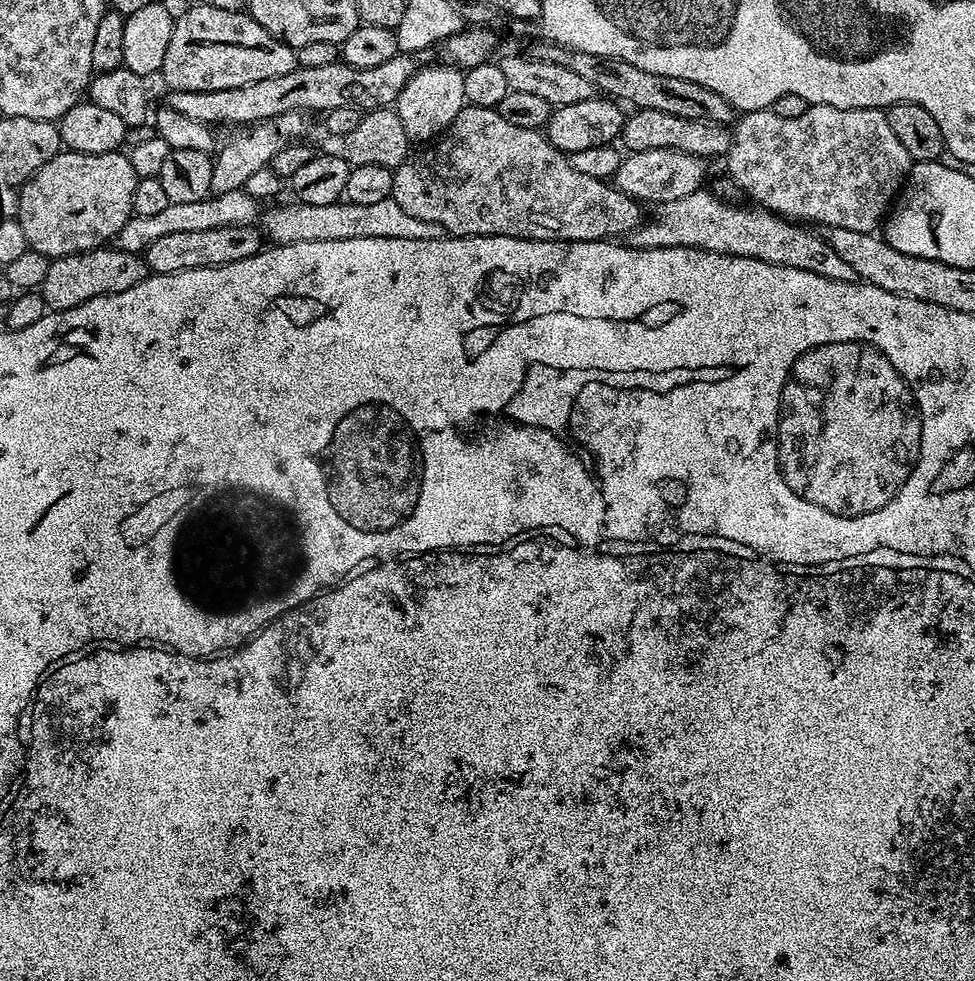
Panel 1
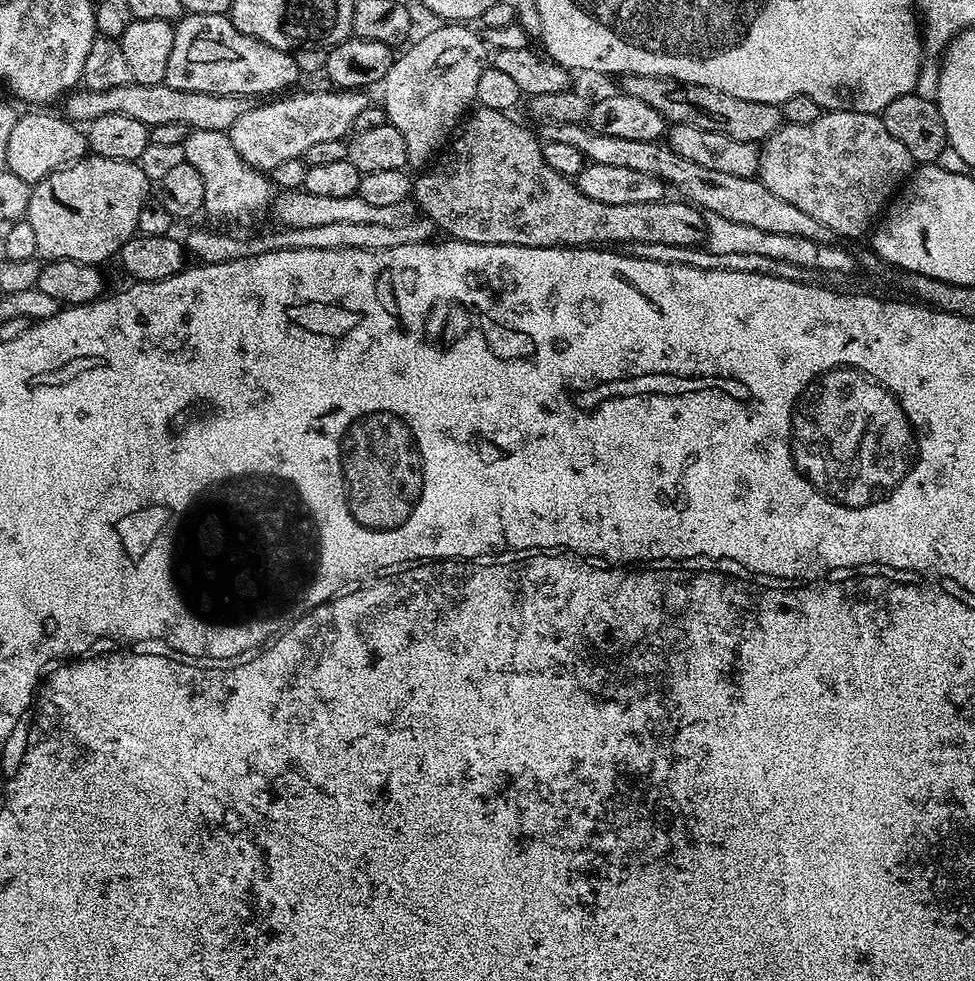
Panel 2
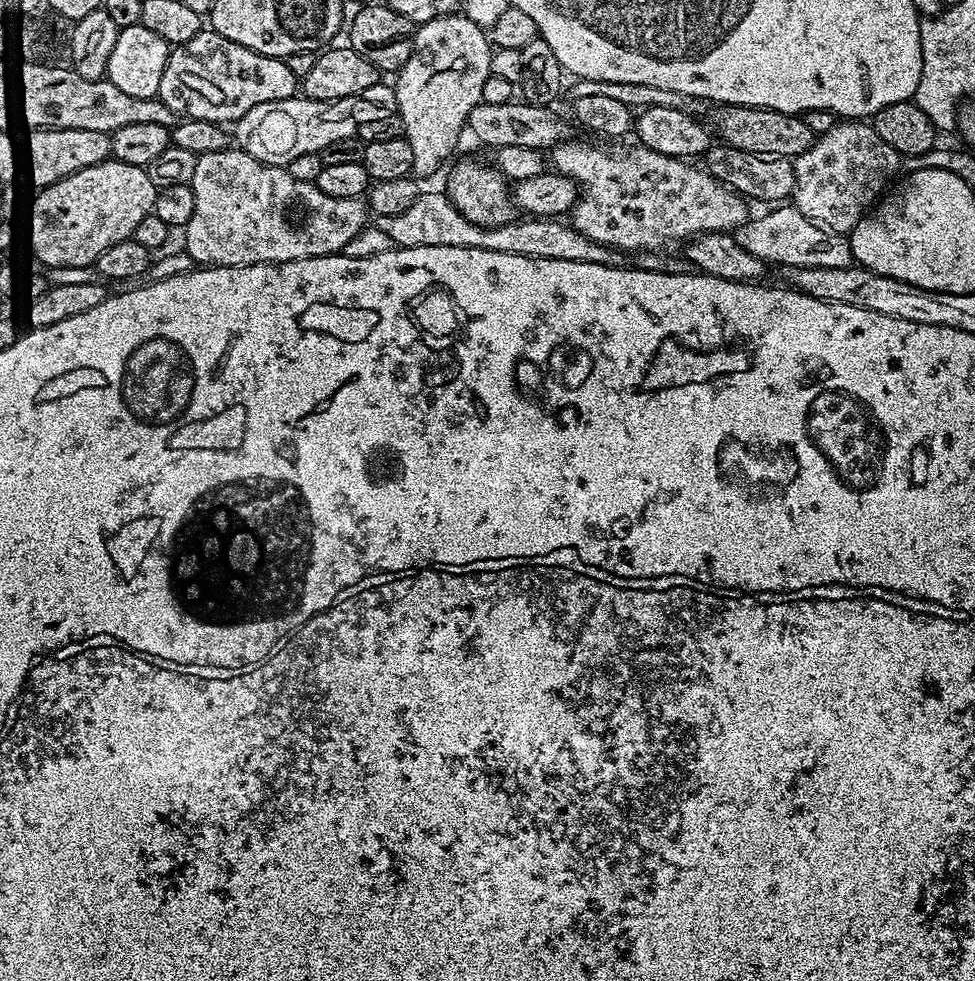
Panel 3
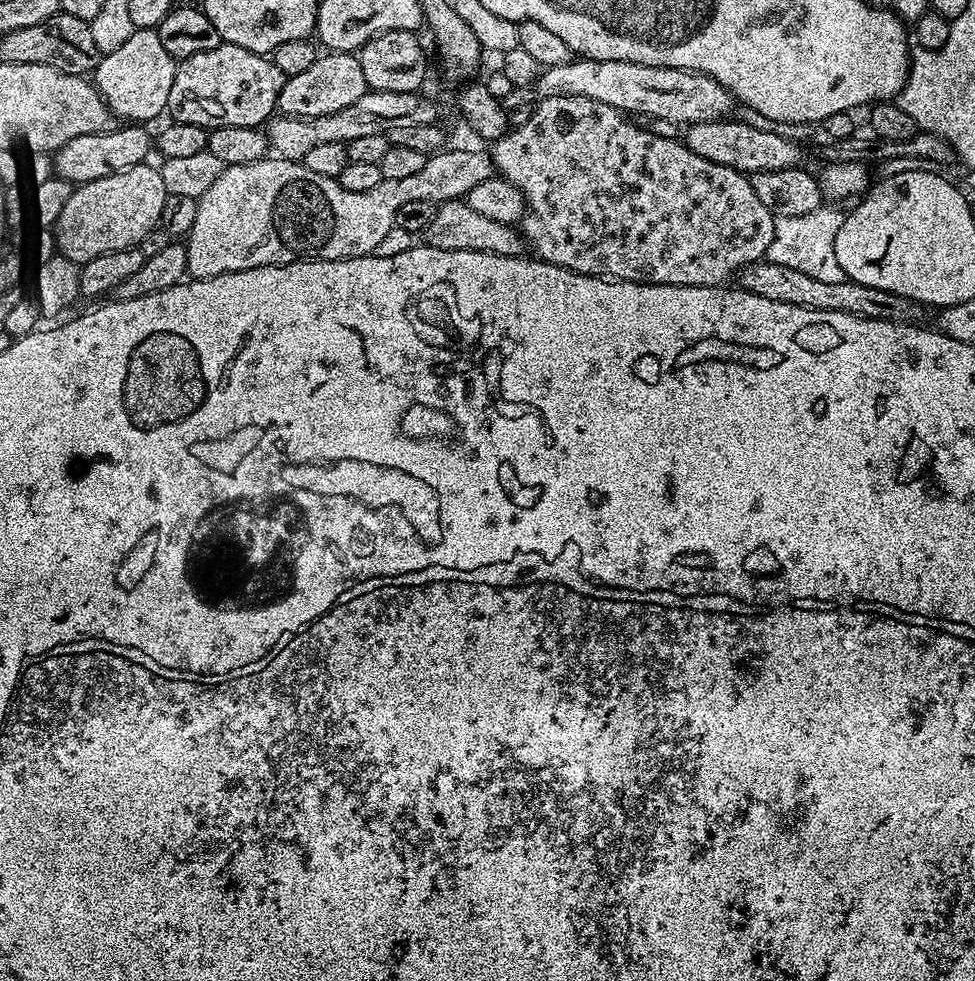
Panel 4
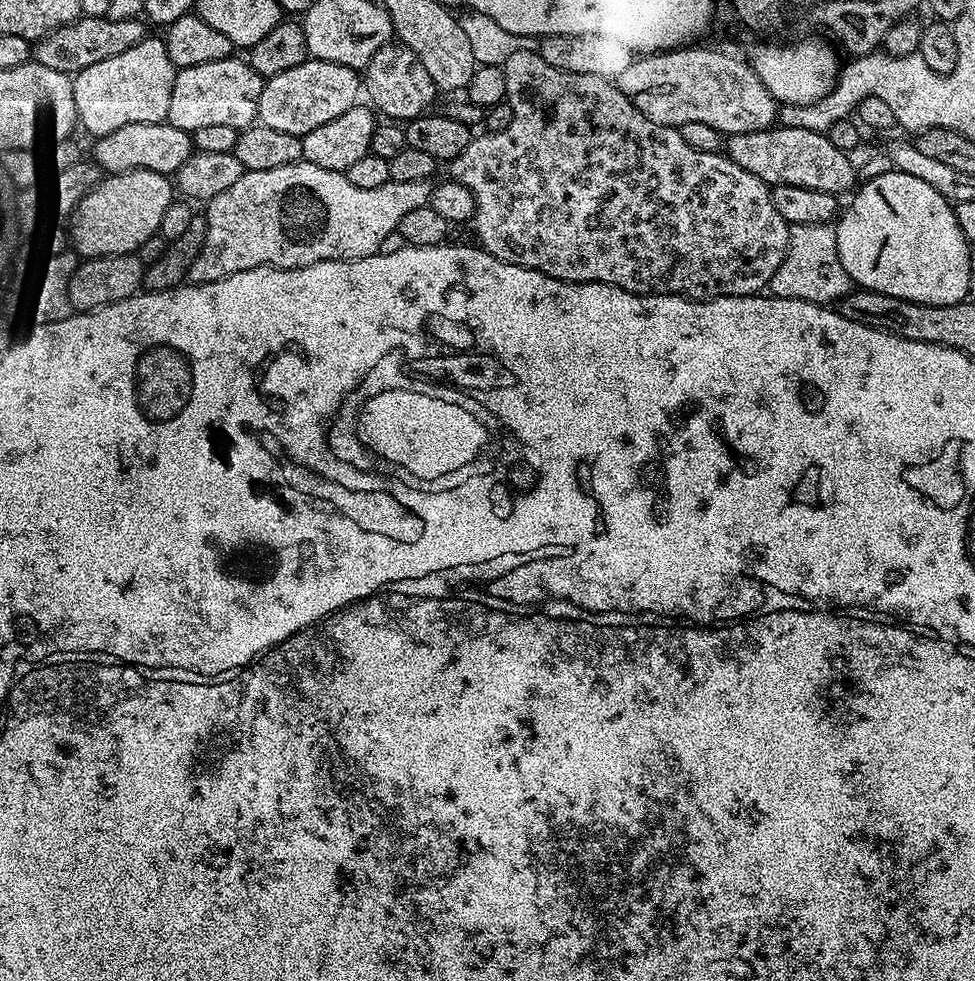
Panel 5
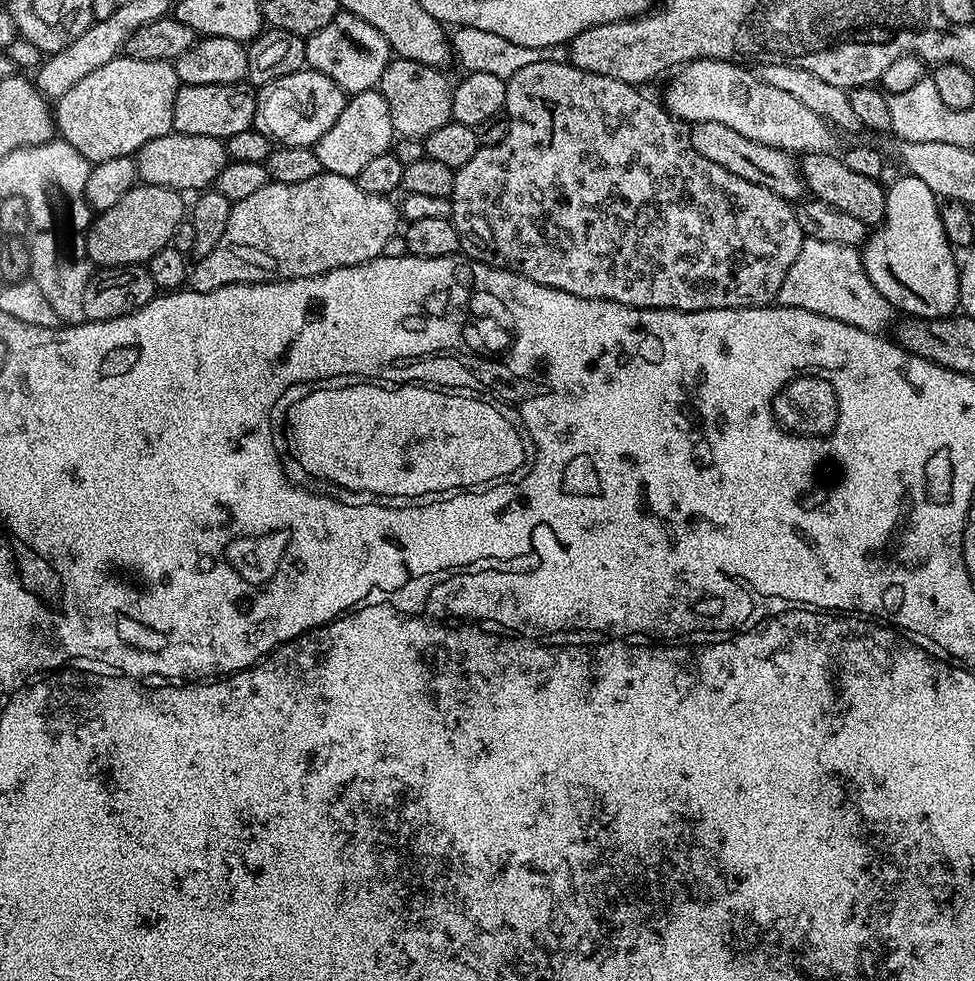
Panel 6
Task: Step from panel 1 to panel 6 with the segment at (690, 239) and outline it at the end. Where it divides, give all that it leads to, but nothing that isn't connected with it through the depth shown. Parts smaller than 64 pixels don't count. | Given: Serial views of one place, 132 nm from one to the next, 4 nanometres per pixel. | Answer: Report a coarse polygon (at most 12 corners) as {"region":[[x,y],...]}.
{"region":[[807,238],[775,303],[883,333],[856,248]]}

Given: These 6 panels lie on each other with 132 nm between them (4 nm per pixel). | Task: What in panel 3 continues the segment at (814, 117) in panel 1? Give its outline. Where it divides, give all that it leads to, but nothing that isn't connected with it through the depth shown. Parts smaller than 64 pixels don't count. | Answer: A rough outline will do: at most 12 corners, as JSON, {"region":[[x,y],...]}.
{"region":[[837,122],[795,157],[790,200],[851,234],[902,157],[871,123]]}

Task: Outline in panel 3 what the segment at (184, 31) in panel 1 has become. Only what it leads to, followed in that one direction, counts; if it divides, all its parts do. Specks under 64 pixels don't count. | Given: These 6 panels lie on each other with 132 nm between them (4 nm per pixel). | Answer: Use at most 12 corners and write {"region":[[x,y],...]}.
{"region":[[201,30],[169,51],[158,99],[224,126],[297,95],[281,57]]}

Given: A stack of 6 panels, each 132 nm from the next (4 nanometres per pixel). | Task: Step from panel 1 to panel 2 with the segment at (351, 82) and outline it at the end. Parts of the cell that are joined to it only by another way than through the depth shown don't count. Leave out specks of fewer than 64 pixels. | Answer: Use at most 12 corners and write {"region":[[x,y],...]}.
{"region":[[169,84],[73,90],[69,121],[122,114],[149,126],[227,132],[249,101]]}

